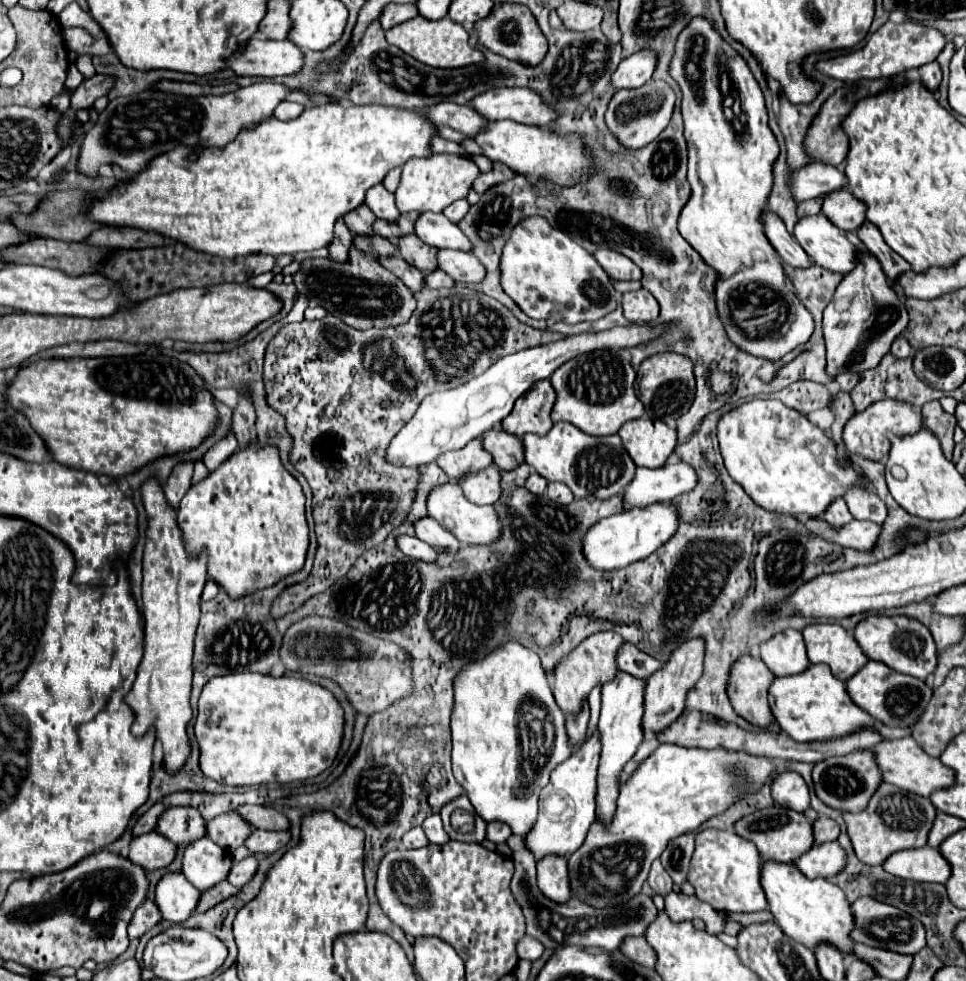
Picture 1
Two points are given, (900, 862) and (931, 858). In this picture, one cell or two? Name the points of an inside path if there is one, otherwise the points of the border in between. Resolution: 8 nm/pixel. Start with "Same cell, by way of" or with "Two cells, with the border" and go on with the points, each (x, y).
Same cell, by way of (928, 855)

